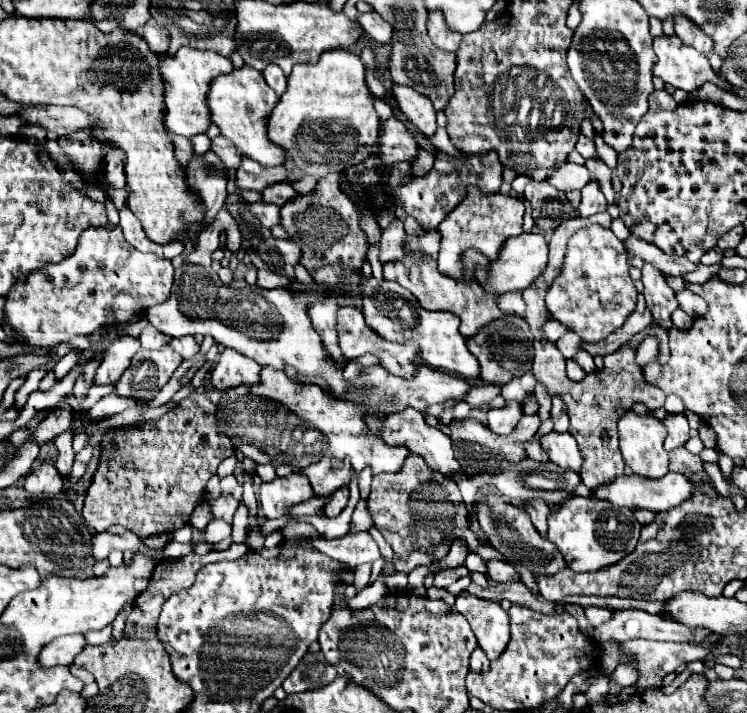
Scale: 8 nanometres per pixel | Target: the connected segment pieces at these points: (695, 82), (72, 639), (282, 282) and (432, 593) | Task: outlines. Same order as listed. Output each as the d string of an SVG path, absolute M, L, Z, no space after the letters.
M659 37L653 41L653 51L657 55L657 65L653 67L655 77L663 79L665 83L683 89L687 93L695 91L703 83L715 83L715 85L729 91L730 83L719 77L709 65L709 59L705 55L699 55L693 47L687 47L679 43L679 39L673 37Z
M65 635L57 637L51 643L47 643L39 657L37 663L41 667L57 667L57 665L71 665L75 655L85 647L85 637L83 635Z
M257 271L257 283L259 283L259 287L275 289L275 287L287 287L293 281L287 279L285 275L275 275L275 273L269 273L269 271Z
M432 586L431 588L427 589L427 597L431 600L443 600L449 606L453 606L455 603L456 596L449 593L443 588L436 588Z

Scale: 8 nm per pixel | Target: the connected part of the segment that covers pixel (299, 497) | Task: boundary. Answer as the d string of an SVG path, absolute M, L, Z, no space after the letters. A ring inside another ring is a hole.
M294 471L283 479L263 483L259 503L267 519L281 519L295 503L311 497L311 485L305 473Z

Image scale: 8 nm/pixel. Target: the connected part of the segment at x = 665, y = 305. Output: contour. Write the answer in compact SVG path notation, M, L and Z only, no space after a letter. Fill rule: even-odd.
M645 263L641 269L641 281L645 285L645 307L651 311L653 323L661 325L663 329L671 329L671 313L679 307L679 303L673 295L673 289L665 281L665 275L653 265Z

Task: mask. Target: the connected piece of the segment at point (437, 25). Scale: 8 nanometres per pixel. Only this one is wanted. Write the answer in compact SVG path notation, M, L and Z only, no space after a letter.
M429 11L429 19L427 19L427 33L431 37L431 41L443 49L443 51L457 51L459 43L461 43L461 33L451 31L445 23L445 17L441 11Z

